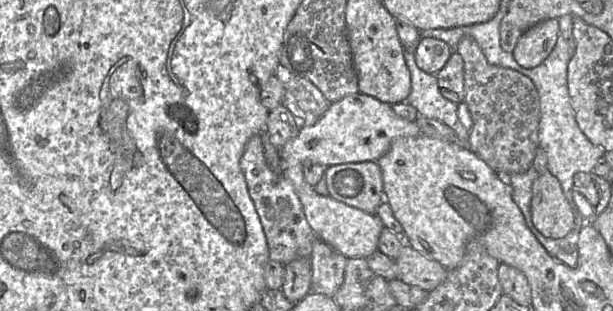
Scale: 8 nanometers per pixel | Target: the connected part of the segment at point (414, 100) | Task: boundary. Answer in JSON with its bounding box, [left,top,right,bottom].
[403,51,469,145]

